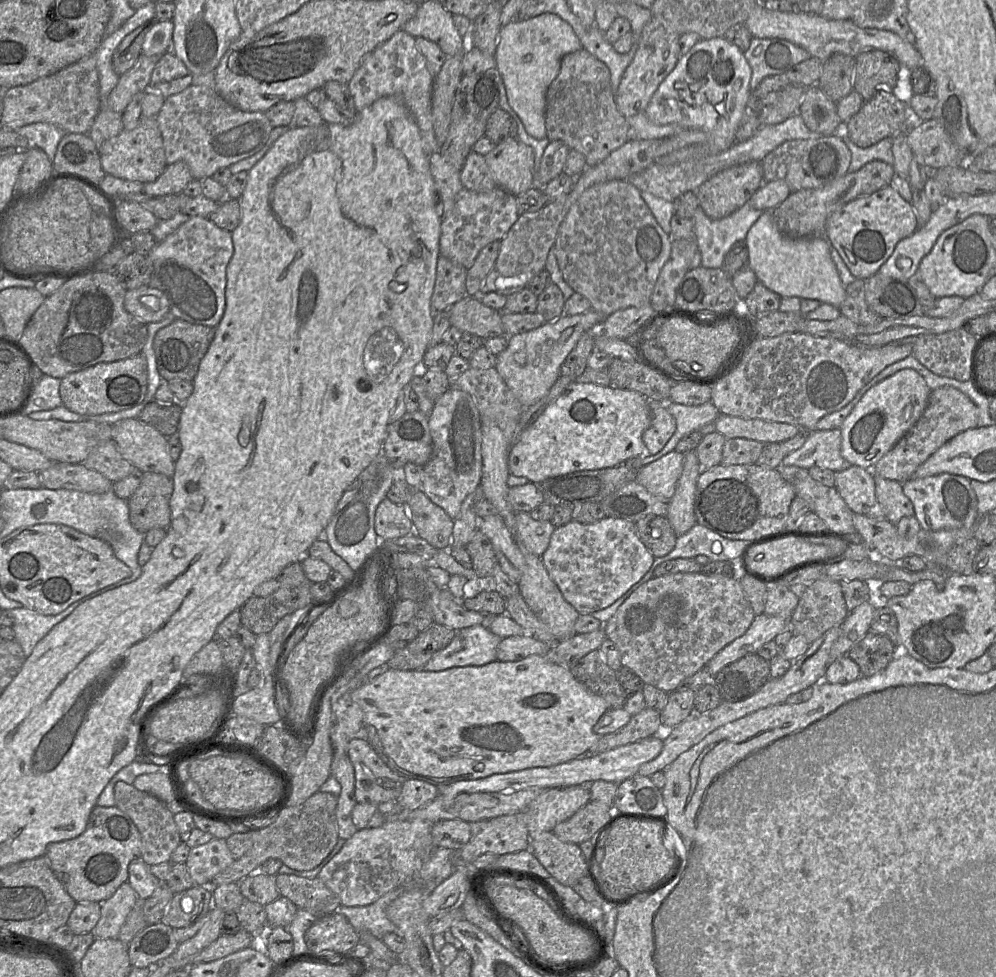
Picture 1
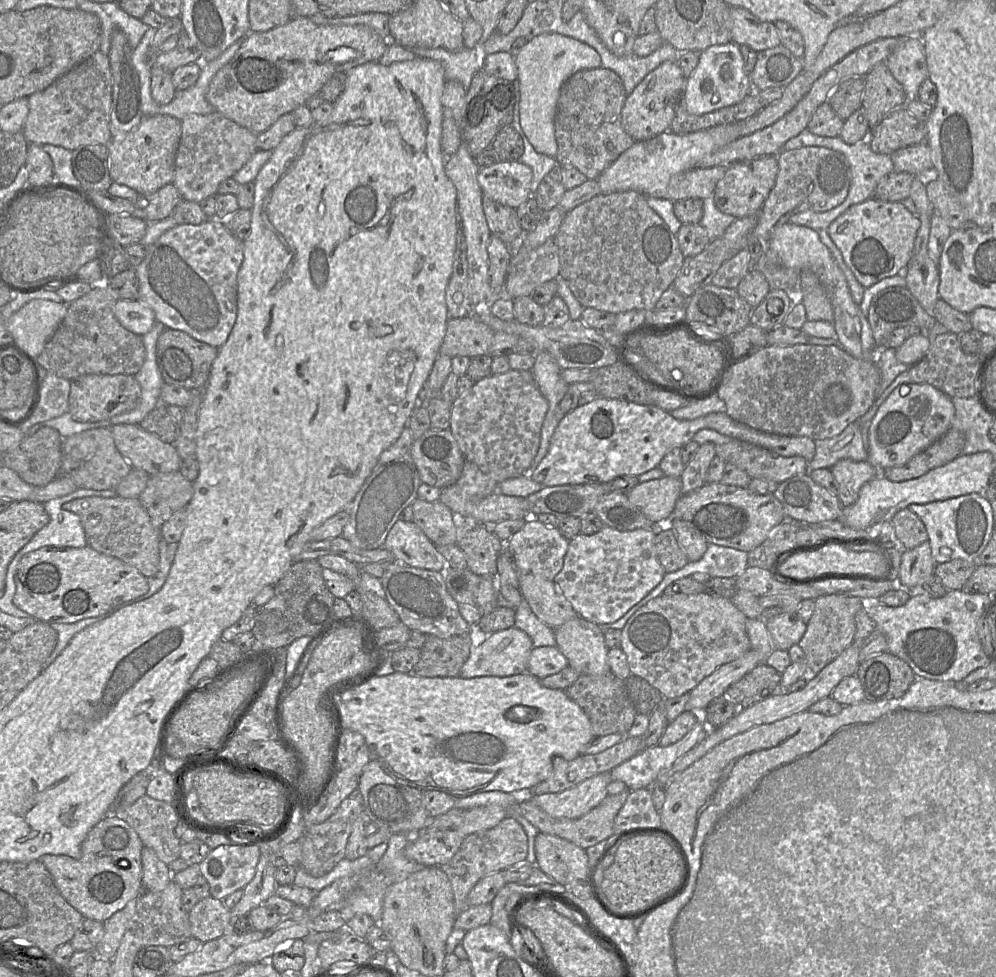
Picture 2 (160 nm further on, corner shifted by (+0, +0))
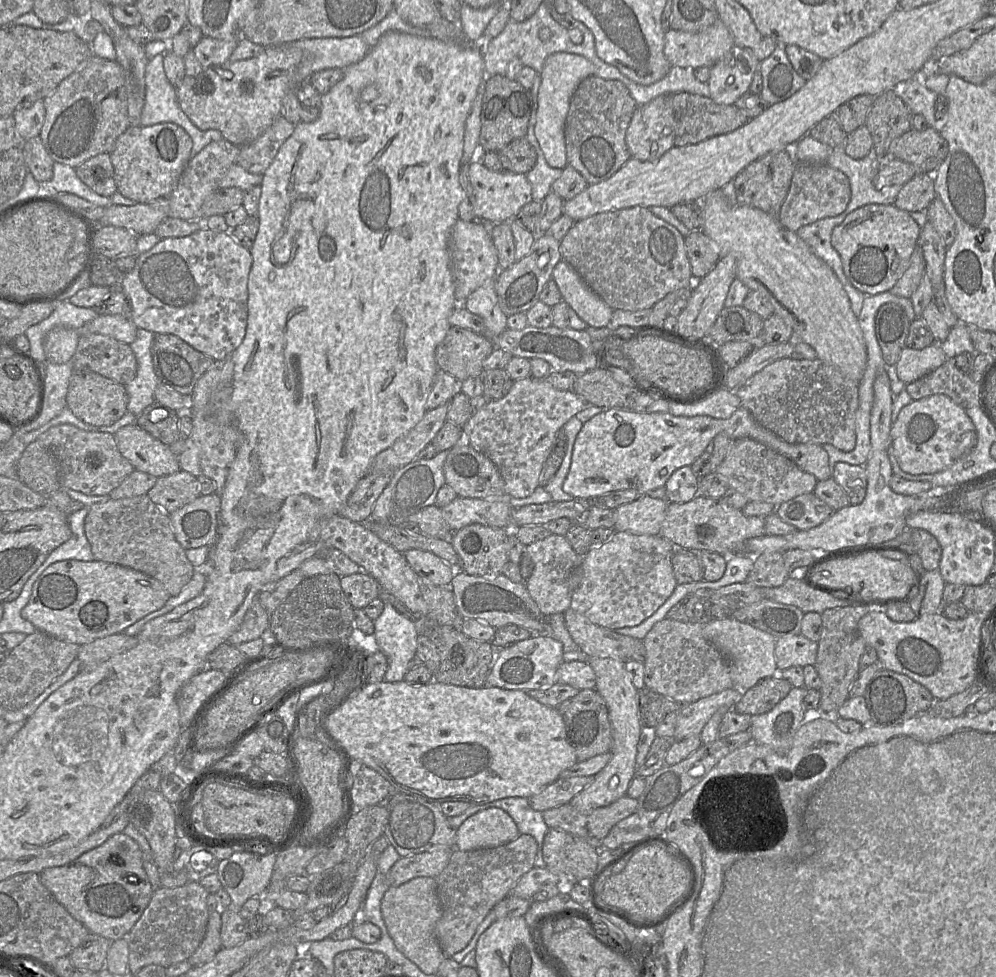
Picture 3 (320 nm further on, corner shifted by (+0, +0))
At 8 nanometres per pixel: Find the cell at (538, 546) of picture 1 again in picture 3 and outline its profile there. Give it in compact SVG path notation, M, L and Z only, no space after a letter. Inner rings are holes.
M552 533L542 540L527 545L526 552L533 562L533 571L524 582L531 598L544 616L563 614L570 608L569 579L578 567L580 557L570 546L565 536Z

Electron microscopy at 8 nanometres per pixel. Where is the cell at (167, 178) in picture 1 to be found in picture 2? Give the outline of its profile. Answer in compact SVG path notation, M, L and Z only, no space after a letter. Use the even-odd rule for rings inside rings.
M173 183L167 184L152 194L138 194L133 216L144 220L147 224L158 222L169 217L182 200Z

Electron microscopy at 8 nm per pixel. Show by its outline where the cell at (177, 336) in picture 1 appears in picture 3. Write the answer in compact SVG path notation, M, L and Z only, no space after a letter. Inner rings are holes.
M155 334L153 365L159 382L191 396L196 384L215 360L178 336Z

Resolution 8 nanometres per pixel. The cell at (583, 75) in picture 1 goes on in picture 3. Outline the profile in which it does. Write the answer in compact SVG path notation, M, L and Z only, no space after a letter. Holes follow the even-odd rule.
M591 75L576 87L570 99L564 127L566 157L567 165L578 171L588 184L609 179L631 157L626 145L626 131L637 106L627 87L617 80L607 80Z

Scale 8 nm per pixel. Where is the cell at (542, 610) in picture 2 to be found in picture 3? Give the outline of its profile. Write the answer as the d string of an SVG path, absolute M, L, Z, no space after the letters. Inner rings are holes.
M571 608L563 616L571 638L588 657L612 658L624 663L628 660L644 661L642 640L593 624Z

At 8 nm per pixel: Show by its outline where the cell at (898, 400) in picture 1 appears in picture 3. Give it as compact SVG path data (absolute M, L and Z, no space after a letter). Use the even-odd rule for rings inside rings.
M943 394L913 400L903 407L891 427L892 450L900 468L913 475L935 474L972 451L977 433L966 410Z

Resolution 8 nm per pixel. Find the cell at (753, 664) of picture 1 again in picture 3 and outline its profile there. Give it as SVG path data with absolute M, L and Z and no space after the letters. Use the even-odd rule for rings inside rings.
M778 674L762 679L750 689L743 691L733 708L738 713L751 716L764 714L784 699L792 687L788 680Z

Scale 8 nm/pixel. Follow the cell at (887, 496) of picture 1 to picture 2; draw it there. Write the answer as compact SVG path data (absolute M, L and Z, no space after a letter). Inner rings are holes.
M909 507L898 511L891 523L896 537L905 549L913 549L929 540L924 523Z

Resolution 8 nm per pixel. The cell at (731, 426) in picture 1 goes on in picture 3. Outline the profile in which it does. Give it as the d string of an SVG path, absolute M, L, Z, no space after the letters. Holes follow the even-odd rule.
M743 407L727 419L678 417L669 413L639 413L613 408L605 409L583 424L574 443L563 491L575 499L591 501L610 492L634 489L635 485L649 485L649 489L665 487L670 476L683 466L691 466L719 433L726 434L731 440L755 440L788 458L801 470L815 476L817 481L832 477L828 454L821 445L790 444L758 424Z

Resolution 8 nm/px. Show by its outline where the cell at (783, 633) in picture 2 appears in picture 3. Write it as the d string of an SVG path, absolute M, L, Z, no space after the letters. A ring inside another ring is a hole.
M801 633L776 639L775 658L778 671L792 666L813 665L817 658L818 643L804 637Z

